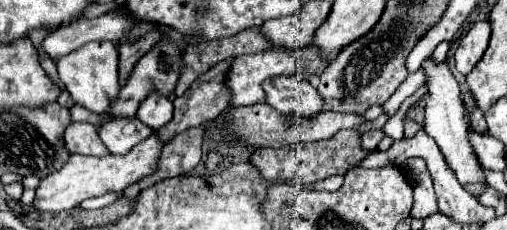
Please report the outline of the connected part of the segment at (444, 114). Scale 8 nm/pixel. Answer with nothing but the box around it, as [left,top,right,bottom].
[423,59,485,193]

